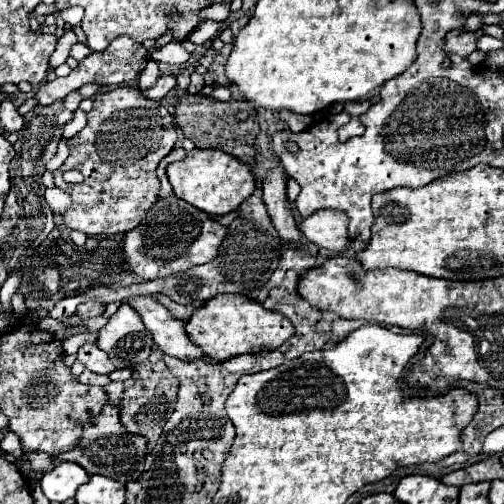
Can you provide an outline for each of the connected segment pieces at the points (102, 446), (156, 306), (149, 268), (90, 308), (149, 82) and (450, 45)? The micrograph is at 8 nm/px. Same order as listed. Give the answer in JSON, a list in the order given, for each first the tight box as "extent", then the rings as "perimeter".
[{"extent":[55,402,147,486],"perimeter":[[[107,402],[103,406],[101,414],[93,422],[85,424],[81,442],[71,452],[61,454],[55,460],[75,462],[75,464],[83,466],[89,474],[105,474],[125,486],[125,482],[137,480],[141,476],[141,472],[145,470],[145,466],[143,466],[145,464],[145,446],[147,446],[147,438],[125,432],[125,428],[119,424],[119,406],[111,406]]]},{"extent":[127,296,203,360],"perimeter":[[[135,296],[129,298],[127,304],[139,314],[139,318],[143,318],[143,324],[147,324],[147,330],[151,330],[153,342],[165,354],[181,360],[203,358],[203,352],[187,338],[185,324],[175,320],[169,310],[161,306],[153,296]]]},{"extent":[123,194,227,280],"perimeter":[[[171,194],[157,200],[157,204],[145,214],[141,224],[125,234],[123,250],[131,272],[141,276],[143,280],[155,280],[215,260],[223,236],[227,236],[227,226],[221,226],[209,214]]]},{"extent":[77,302,105,318],"perimeter":[[[83,302],[77,306],[77,316],[79,318],[89,318],[89,316],[99,316],[105,312],[105,304],[101,302]]]},{"extent":[137,60,159,90],"perimeter":[[[149,60],[147,66],[145,66],[145,70],[143,70],[143,74],[139,76],[137,86],[139,86],[141,90],[147,90],[149,86],[153,86],[153,84],[157,82],[157,78],[159,78],[159,68],[157,68],[155,60]]]},{"extent":[443,28,475,56],"perimeter":[[[461,28],[453,30],[447,34],[443,40],[443,50],[445,54],[457,54],[457,56],[469,56],[475,50],[475,34],[473,32],[463,32]]]}]

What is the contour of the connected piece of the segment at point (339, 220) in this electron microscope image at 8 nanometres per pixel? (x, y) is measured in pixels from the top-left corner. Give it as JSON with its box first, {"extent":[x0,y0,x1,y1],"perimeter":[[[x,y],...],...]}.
{"extent":[299,210,349,254],"perimeter":[[[319,210],[299,222],[299,230],[307,240],[321,248],[341,254],[349,246],[347,216],[337,210]]]}

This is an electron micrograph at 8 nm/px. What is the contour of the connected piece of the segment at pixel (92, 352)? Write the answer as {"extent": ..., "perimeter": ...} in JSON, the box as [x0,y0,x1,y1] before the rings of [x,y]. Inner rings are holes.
{"extent":[77,344,115,374],"perimeter":[[[83,344],[77,352],[77,362],[81,362],[87,370],[95,374],[109,374],[115,370],[115,366],[109,362],[107,354],[99,350],[95,344]]]}

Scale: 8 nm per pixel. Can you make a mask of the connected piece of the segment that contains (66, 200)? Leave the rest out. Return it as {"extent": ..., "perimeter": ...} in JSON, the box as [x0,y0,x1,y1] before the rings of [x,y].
{"extent":[45,186,71,216],"perimeter":[[[57,186],[45,190],[45,200],[51,206],[55,216],[61,216],[71,206],[71,196],[67,192],[63,192],[61,188],[57,188]]]}

